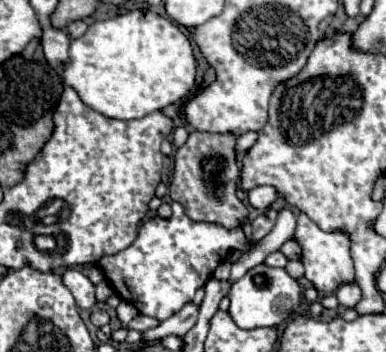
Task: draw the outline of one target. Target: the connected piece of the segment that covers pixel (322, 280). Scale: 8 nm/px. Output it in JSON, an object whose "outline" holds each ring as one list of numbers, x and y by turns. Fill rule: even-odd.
{"outline":[[307,214,297,216,297,230,295,230,295,242,301,246,303,256,301,262,305,266,305,278,321,292,321,294,333,294,341,284,349,284,355,280,353,272,353,260,349,252,349,238,341,232,323,232,315,222,309,220]]}

